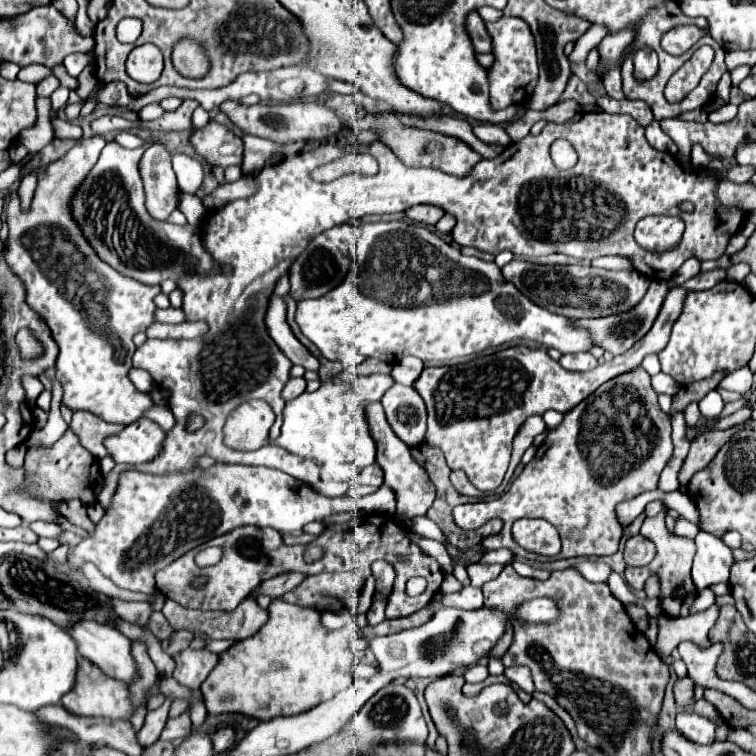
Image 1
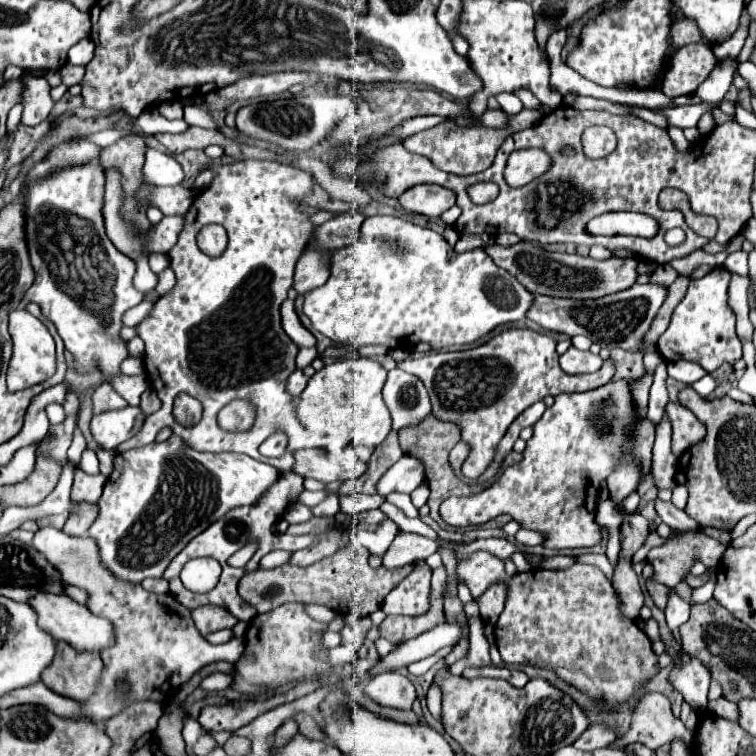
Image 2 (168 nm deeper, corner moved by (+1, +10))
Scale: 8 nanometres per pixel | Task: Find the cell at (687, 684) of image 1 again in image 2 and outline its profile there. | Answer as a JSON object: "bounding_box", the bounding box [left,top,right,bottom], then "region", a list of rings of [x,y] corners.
{"bounding_box":[646,578,668,610],"region":[[[650,578],[650,580],[646,580],[646,590],[652,596],[654,604],[664,610],[666,608],[666,602],[668,602],[668,588],[664,584],[660,584],[660,582],[656,582],[656,580]]]}

